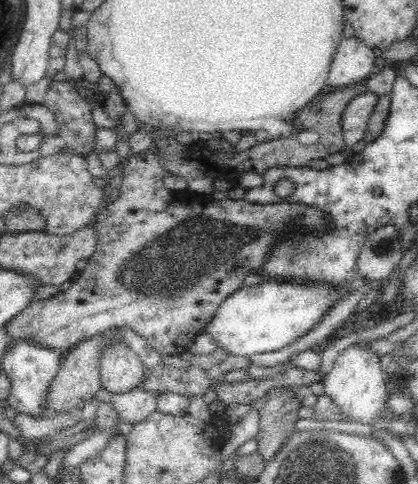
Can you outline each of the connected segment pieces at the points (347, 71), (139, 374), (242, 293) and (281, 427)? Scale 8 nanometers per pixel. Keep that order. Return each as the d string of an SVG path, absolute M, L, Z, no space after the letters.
M356 37L344 38L334 53L326 90L352 88L375 74L375 51Z
M112 342L103 349L99 380L106 390L115 393L132 390L146 375L139 357L124 343Z
M265 279L256 286L243 285L217 307L203 332L211 336L218 349L232 357L246 358L280 351L310 331L350 286L345 282L342 288L331 290L319 282Z
M277 387L271 388L252 406L260 415L260 430L257 435L257 451L263 464L273 459L281 446L294 434L297 408L301 401L281 394Z

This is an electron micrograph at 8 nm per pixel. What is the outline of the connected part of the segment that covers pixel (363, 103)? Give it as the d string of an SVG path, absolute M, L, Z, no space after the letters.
M362 93L351 98L344 106L340 125L342 125L342 136L346 148L351 148L353 144L364 138L368 120L378 99L378 95L374 93Z

